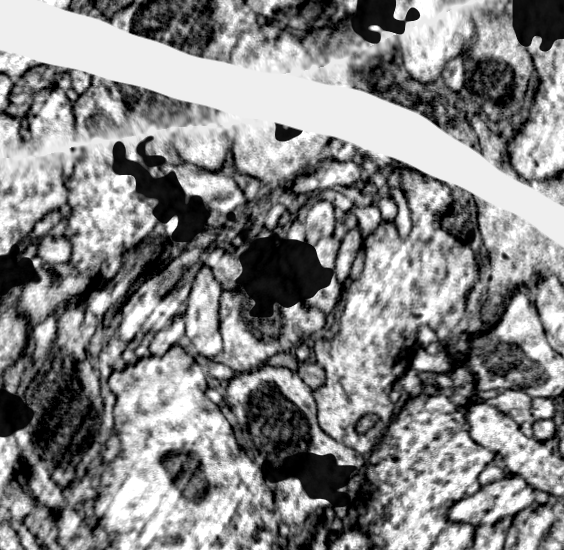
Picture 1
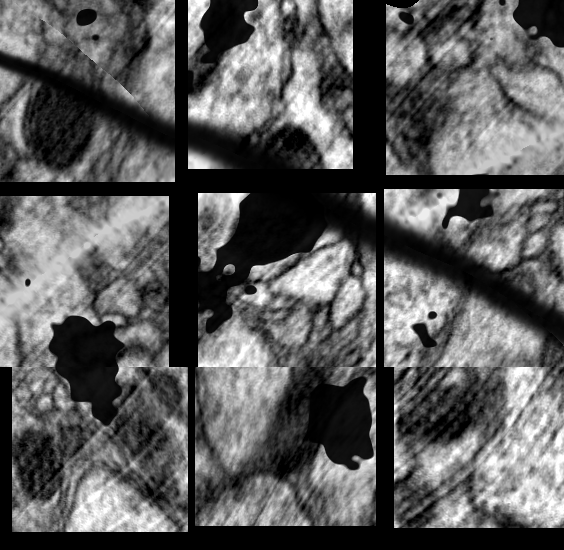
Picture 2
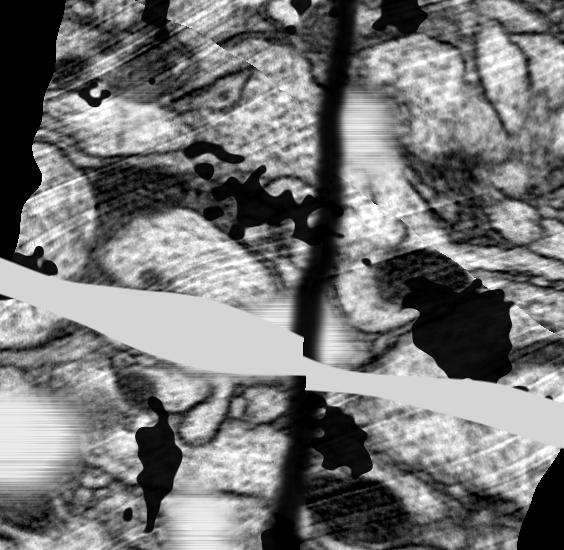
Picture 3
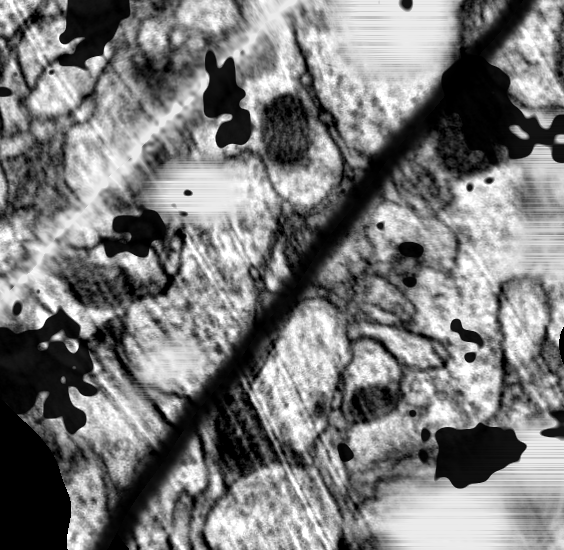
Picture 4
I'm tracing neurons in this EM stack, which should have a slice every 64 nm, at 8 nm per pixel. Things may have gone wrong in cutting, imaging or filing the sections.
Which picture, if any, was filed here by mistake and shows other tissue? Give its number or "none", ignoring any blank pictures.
none

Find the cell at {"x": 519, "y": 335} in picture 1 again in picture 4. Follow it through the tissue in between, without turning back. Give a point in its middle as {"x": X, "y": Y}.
{"x": 87, "y": 285}

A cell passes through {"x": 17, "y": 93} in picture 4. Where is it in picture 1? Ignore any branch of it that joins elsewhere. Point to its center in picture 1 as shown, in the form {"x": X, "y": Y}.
{"x": 527, "y": 526}

